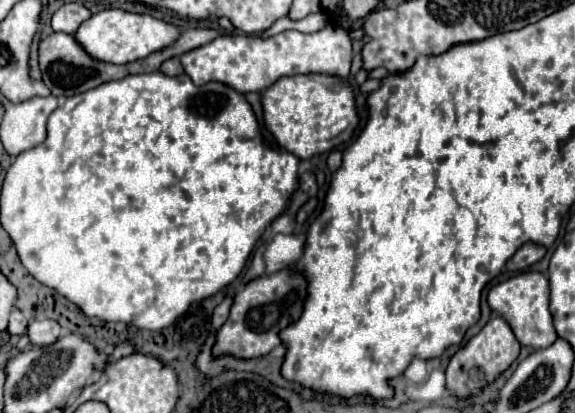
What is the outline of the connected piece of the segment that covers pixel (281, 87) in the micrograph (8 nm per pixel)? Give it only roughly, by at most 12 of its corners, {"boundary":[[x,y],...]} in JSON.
{"boundary":[[304,74],[262,92],[262,118],[300,160],[358,126],[344,78]]}

